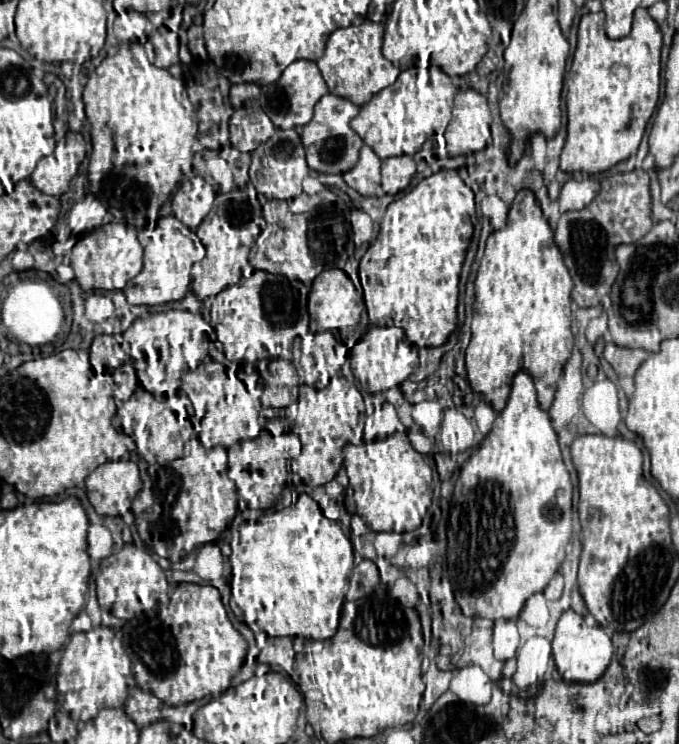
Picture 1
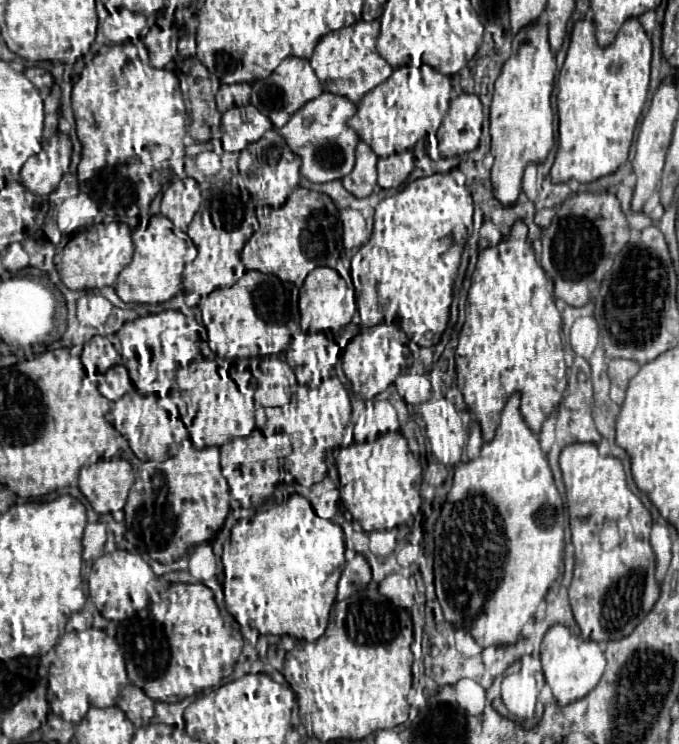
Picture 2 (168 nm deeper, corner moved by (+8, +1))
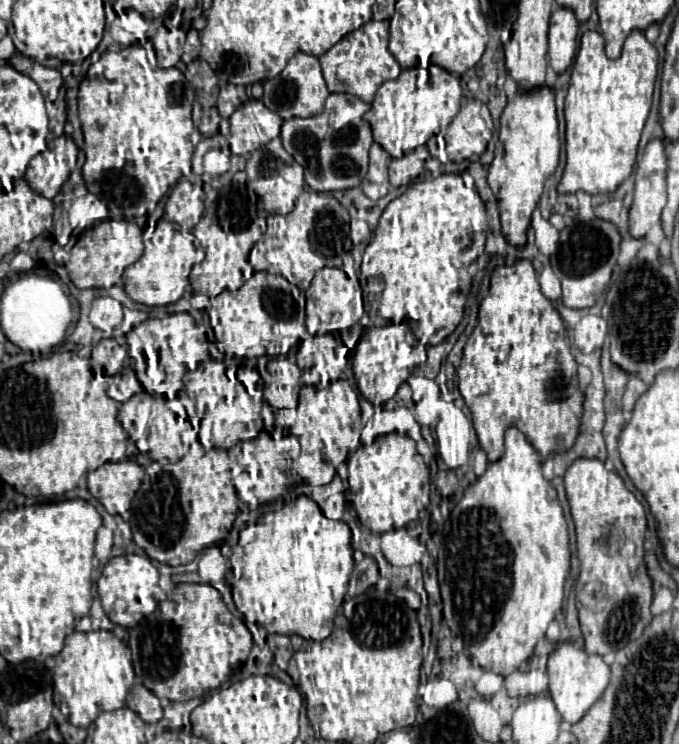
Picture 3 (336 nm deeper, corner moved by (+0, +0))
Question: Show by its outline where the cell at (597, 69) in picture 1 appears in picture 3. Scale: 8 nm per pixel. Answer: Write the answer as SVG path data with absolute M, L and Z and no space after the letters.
M639 29L631 31L617 59L605 55L601 33L583 33L565 97L567 165L557 187L559 193L585 191L589 195L605 195L613 193L631 175L641 131L653 101L657 59L655 45Z

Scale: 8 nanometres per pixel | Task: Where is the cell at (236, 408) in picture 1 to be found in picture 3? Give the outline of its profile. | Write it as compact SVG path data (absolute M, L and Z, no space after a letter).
M246 385L245 395L243 395L243 389L239 391L233 391L233 393L225 393L225 391L215 391L209 401L207 401L207 409L205 409L205 415L201 419L201 429L199 429L199 443L205 447L205 449L213 449L213 447L219 447L219 449L229 449L233 447L235 443L239 441L249 441L249 439L255 439L261 431L263 431L263 419L261 419L261 405L263 405L263 387L257 386L261 389L253 389L253 385Z

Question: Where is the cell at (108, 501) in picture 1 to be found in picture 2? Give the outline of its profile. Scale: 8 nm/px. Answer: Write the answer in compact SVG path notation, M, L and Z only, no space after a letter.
M100 459L79 472L79 490L99 514L123 510L127 492L135 482L135 472L127 460Z

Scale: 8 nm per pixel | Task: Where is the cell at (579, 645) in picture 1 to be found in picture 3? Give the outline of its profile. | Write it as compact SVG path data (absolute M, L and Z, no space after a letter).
M563 641L549 655L547 675L549 675L549 693L551 693L551 699L557 705L557 711L561 713L565 723L573 725L573 723L577 723L587 713L587 709L605 691L605 687L609 685L611 669L603 661L601 655L589 655L585 649L579 649L573 643Z

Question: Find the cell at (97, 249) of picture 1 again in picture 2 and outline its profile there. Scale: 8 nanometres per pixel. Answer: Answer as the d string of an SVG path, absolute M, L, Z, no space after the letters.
M123 222L95 224L75 234L63 248L59 278L69 290L93 290L93 288L115 286L119 272L131 262L131 256L133 256L133 242L127 224Z

